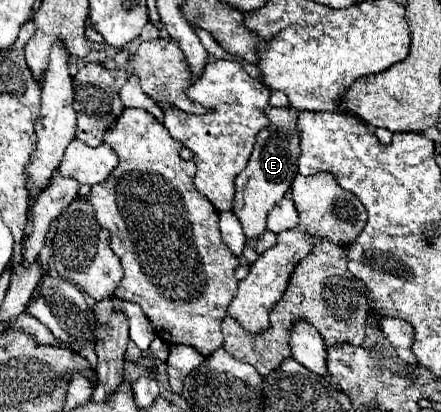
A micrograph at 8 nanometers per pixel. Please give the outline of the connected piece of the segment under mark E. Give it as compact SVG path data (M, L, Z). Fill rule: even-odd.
M292 106L264 108L270 124L262 128L256 136L254 152L248 160L248 166L236 176L236 198L232 212L240 218L248 242L254 242L266 230L266 216L284 194L290 190L292 178L298 174L298 156L300 156L300 132L298 132L298 110Z

